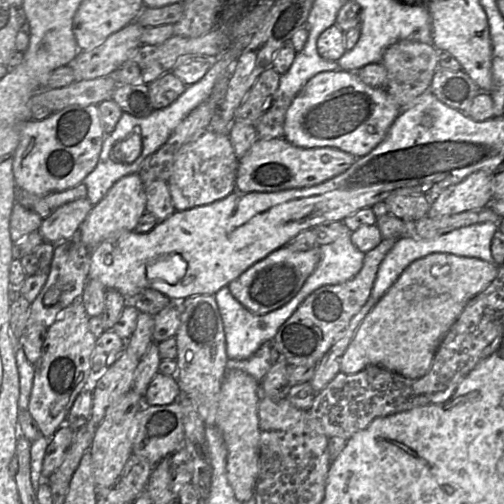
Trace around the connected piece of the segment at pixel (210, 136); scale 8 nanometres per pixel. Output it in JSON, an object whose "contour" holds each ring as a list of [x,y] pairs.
{"contour":[[[207,129],[198,139],[182,146],[177,152],[171,175],[167,181],[176,211],[211,204],[236,190],[239,158],[230,137]]]}

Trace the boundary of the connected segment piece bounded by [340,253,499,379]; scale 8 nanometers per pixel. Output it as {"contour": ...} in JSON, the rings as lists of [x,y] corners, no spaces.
{"contour":[[[432,253],[413,261],[371,309],[345,350],[340,372],[355,374],[370,366],[381,366],[404,377],[418,379],[429,371],[435,352],[467,303],[496,278],[499,266],[474,257]]]}

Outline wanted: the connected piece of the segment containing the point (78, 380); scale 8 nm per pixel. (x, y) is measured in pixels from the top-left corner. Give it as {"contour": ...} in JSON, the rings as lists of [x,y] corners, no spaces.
{"contour":[[[80,298],[64,309],[48,328],[41,356],[34,364],[35,374],[28,409],[40,433],[49,439],[66,423],[79,393],[95,379],[91,371],[91,358],[97,339],[89,328],[89,319]]]}

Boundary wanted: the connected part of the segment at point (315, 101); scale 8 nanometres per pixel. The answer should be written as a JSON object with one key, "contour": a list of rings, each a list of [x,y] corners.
{"contour":[[[324,71],[312,77],[293,99],[286,112],[284,138],[298,147],[333,147],[360,158],[384,140],[400,113],[401,108],[383,87],[363,83],[355,72]]]}

